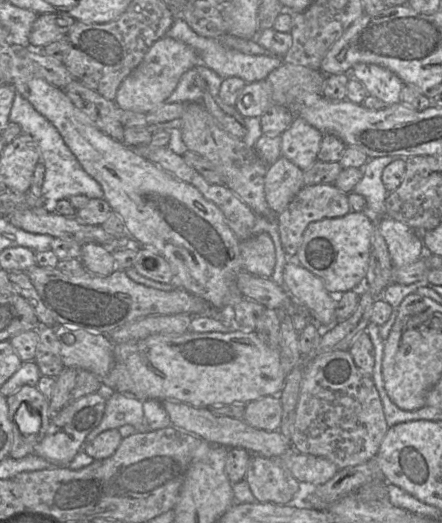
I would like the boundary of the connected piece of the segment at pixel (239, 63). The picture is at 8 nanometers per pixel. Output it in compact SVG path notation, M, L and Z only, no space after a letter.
M176 17L165 37L171 37L191 47L198 55L200 64L216 72L221 78L238 77L246 83L265 80L275 69L280 67L283 59L261 55L248 55L223 46L216 38L205 38L197 35L181 18Z

